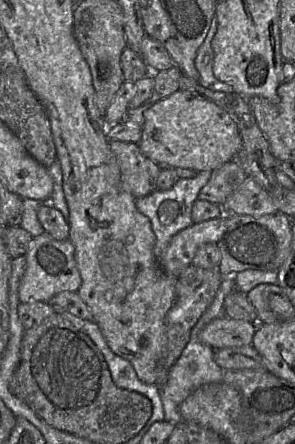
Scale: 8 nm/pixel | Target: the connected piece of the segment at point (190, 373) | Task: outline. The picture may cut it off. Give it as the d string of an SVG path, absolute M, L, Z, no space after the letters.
M233 276L225 277L211 305L196 322L190 332L190 340L182 351L176 363L169 370L166 382L160 386L160 394L164 409L164 421L179 424L183 421L180 406L195 390L204 385L221 383L223 369L214 360L214 349L199 340L199 333L212 320L224 316L224 300L228 294L236 289Z

